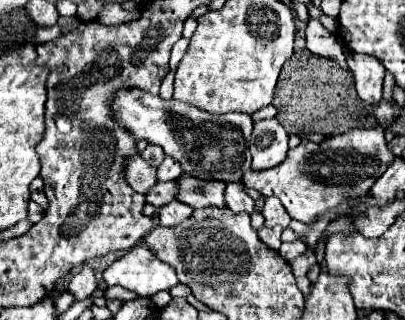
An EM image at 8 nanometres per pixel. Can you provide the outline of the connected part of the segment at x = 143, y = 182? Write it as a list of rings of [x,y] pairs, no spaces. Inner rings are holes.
[[[134,156],[134,160],[128,160],[126,180],[130,180],[130,186],[132,186],[136,192],[146,194],[146,192],[158,182],[156,168],[152,168],[152,166],[150,166],[146,160],[142,160],[140,156]]]

